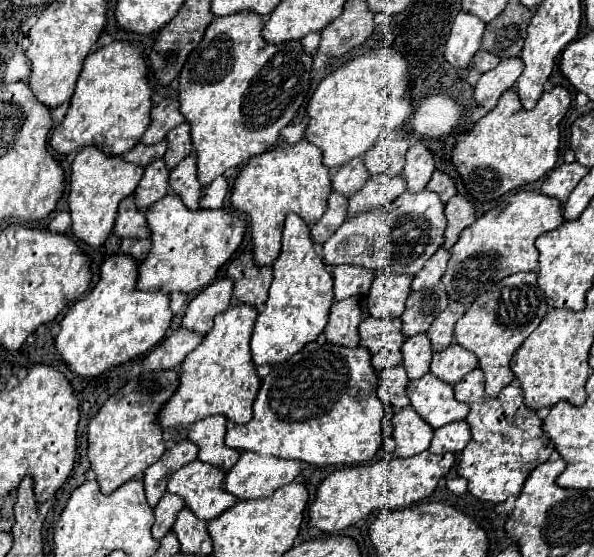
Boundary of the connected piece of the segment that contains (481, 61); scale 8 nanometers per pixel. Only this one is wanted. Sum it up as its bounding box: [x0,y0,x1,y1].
[472,48,500,72]

